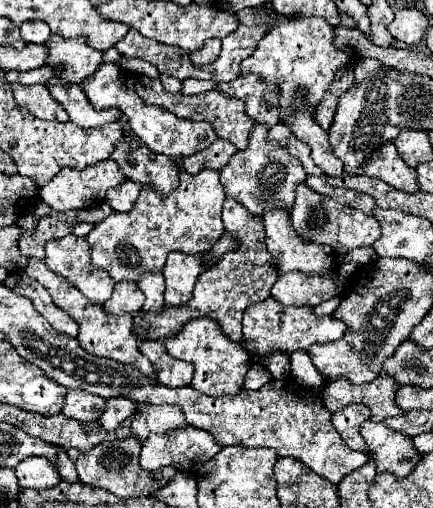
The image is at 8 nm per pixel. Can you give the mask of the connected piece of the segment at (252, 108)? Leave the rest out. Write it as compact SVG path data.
M240 75L230 83L216 83L216 91L226 93L228 97L236 97L246 103L246 115L260 125L272 127L278 119L278 91L276 87L268 87L260 83L256 75Z

